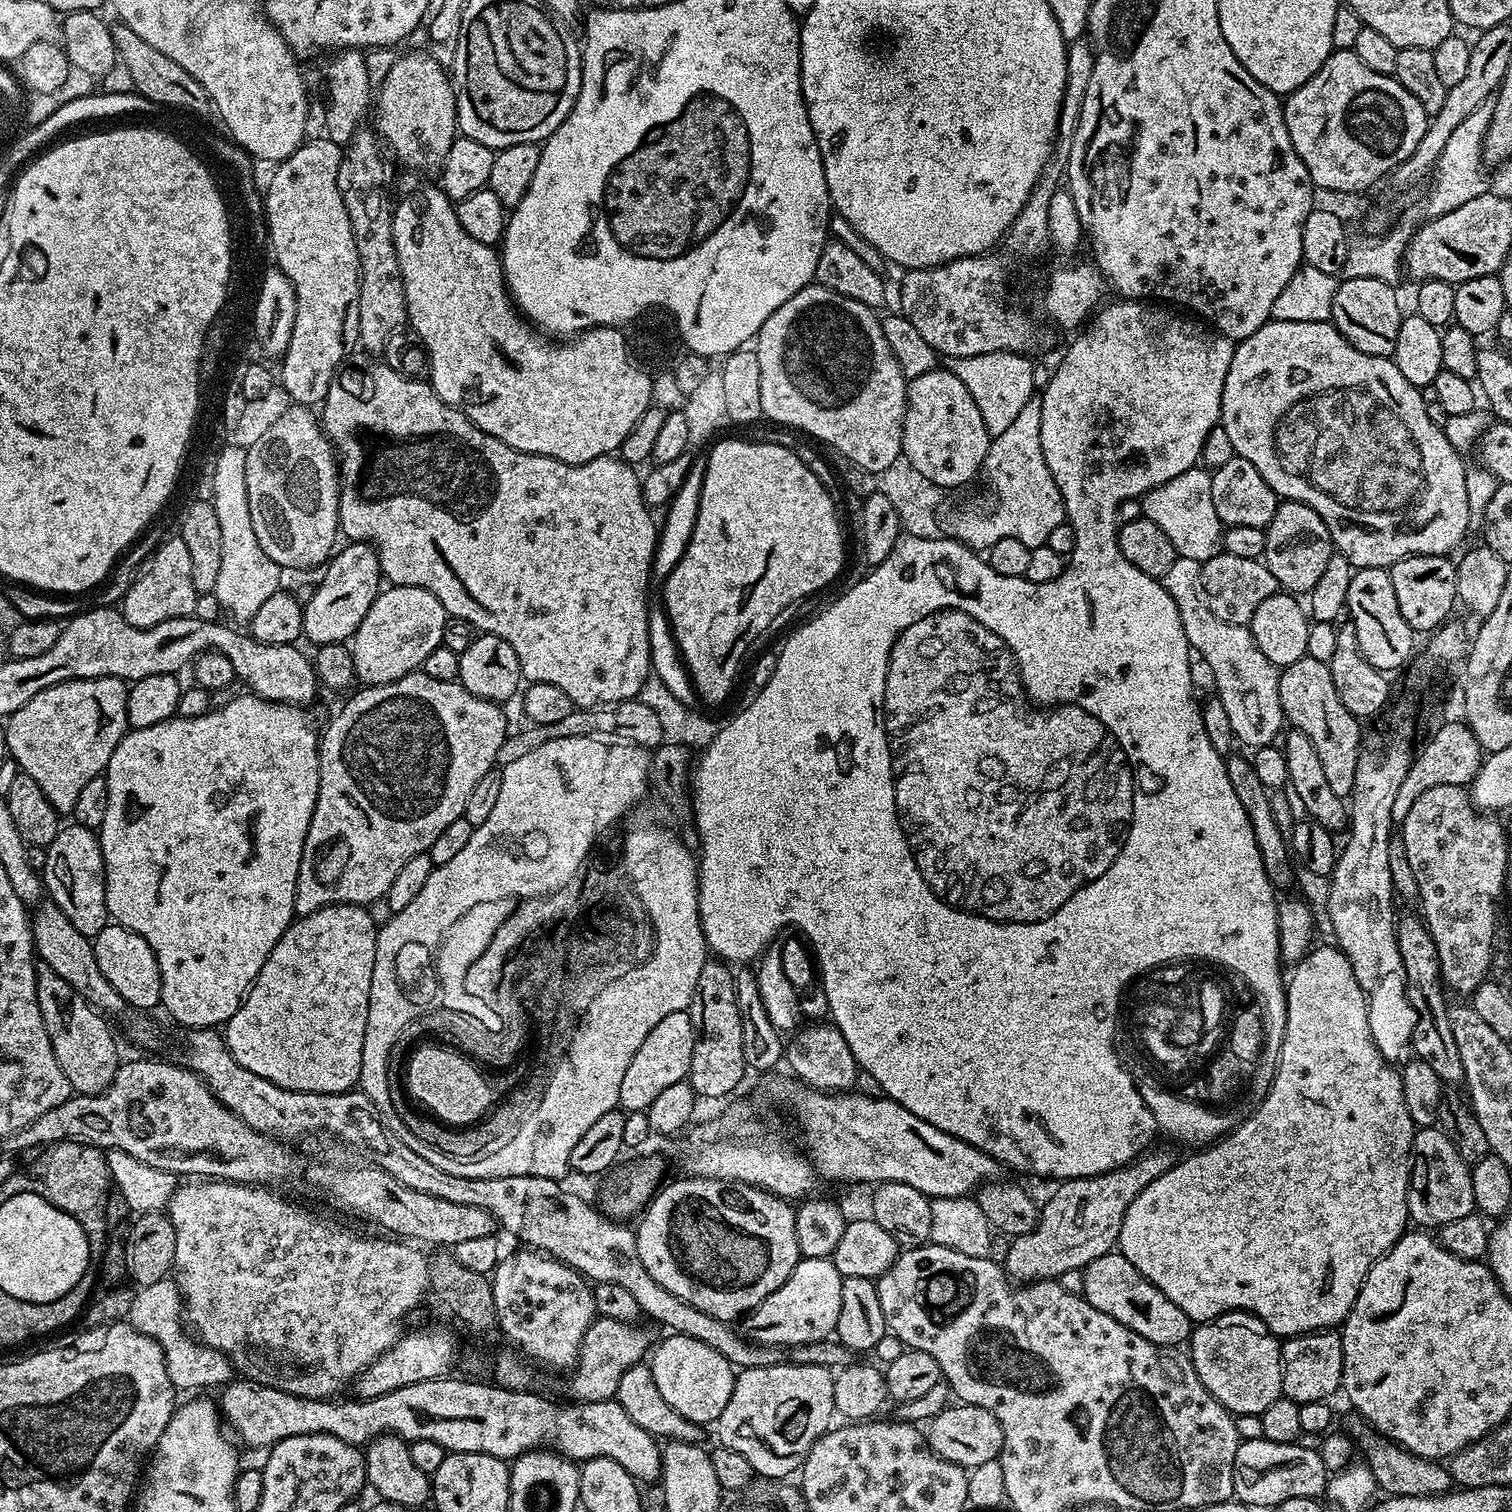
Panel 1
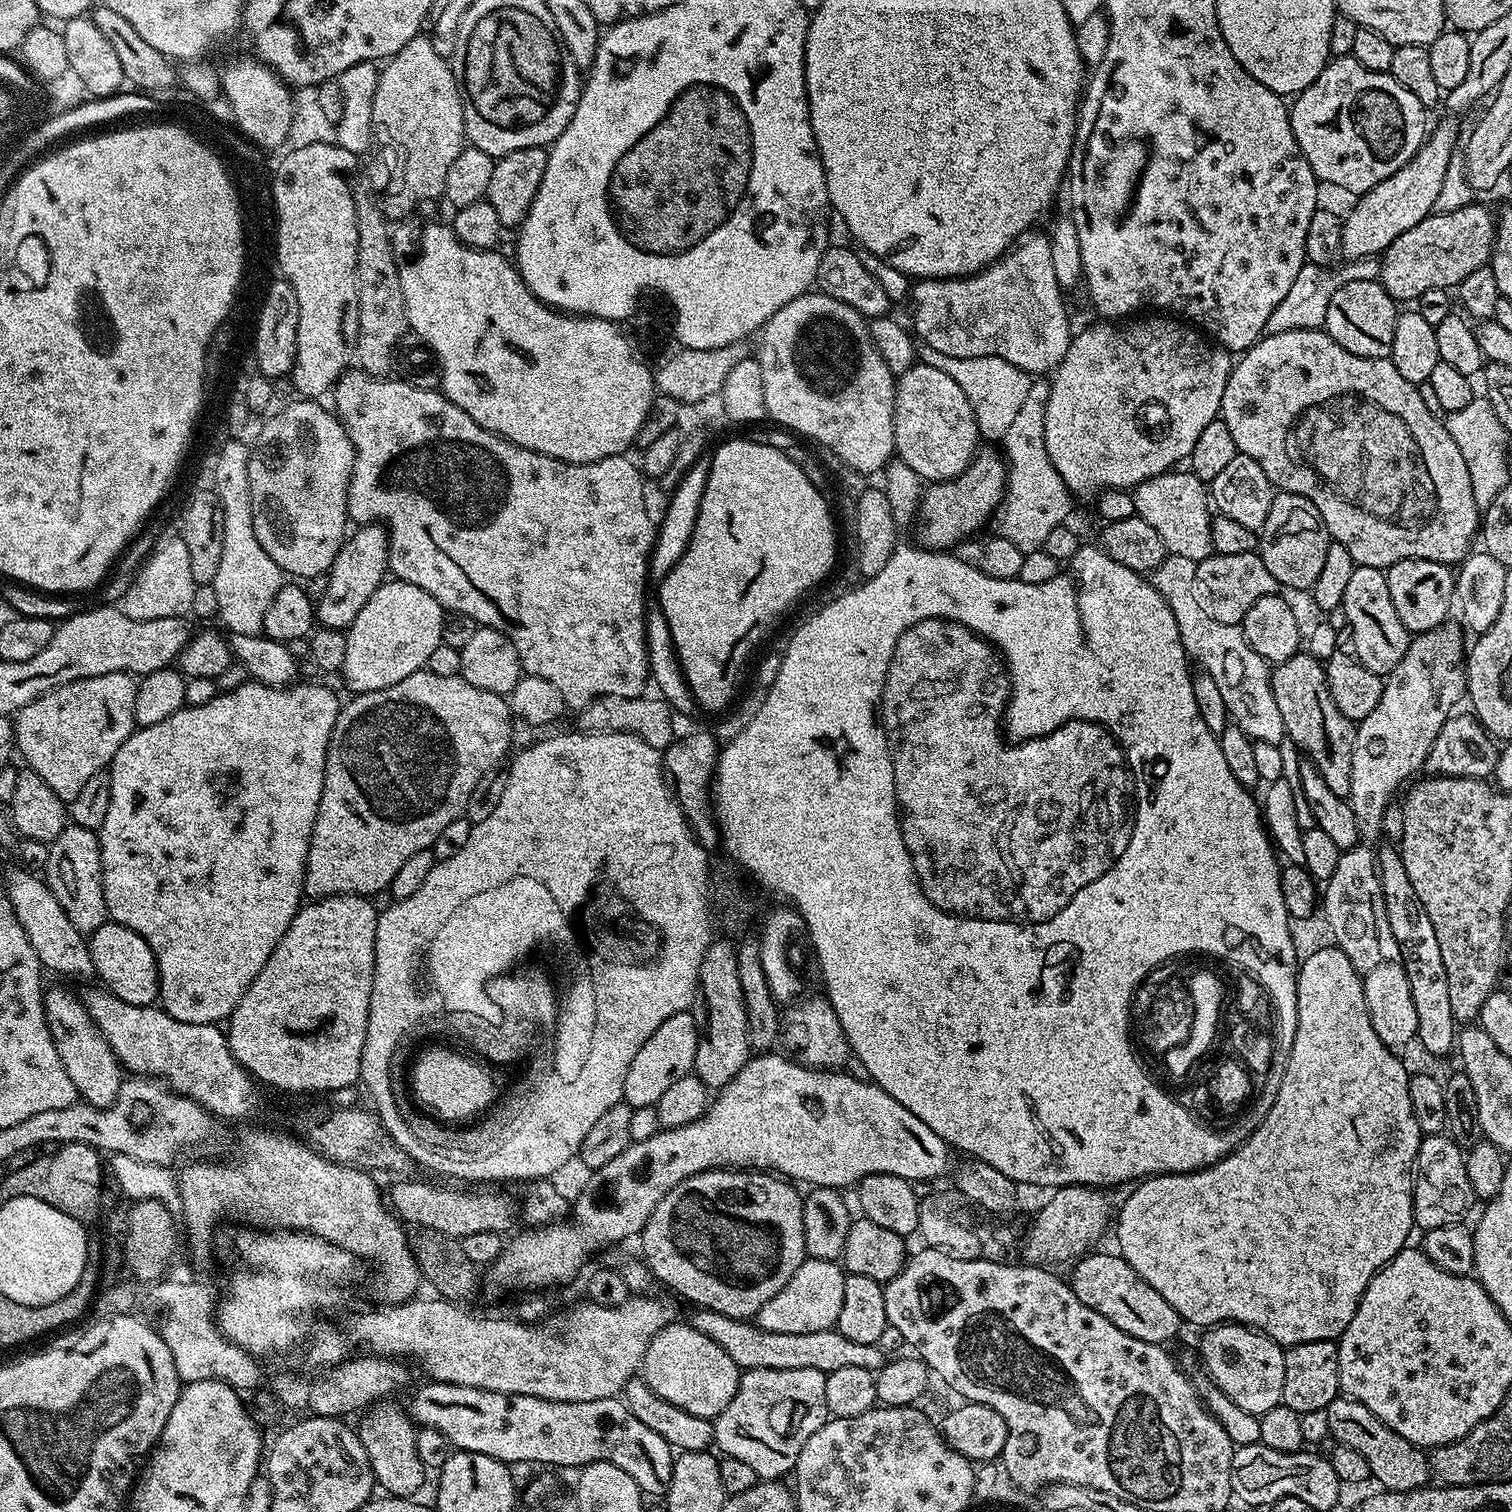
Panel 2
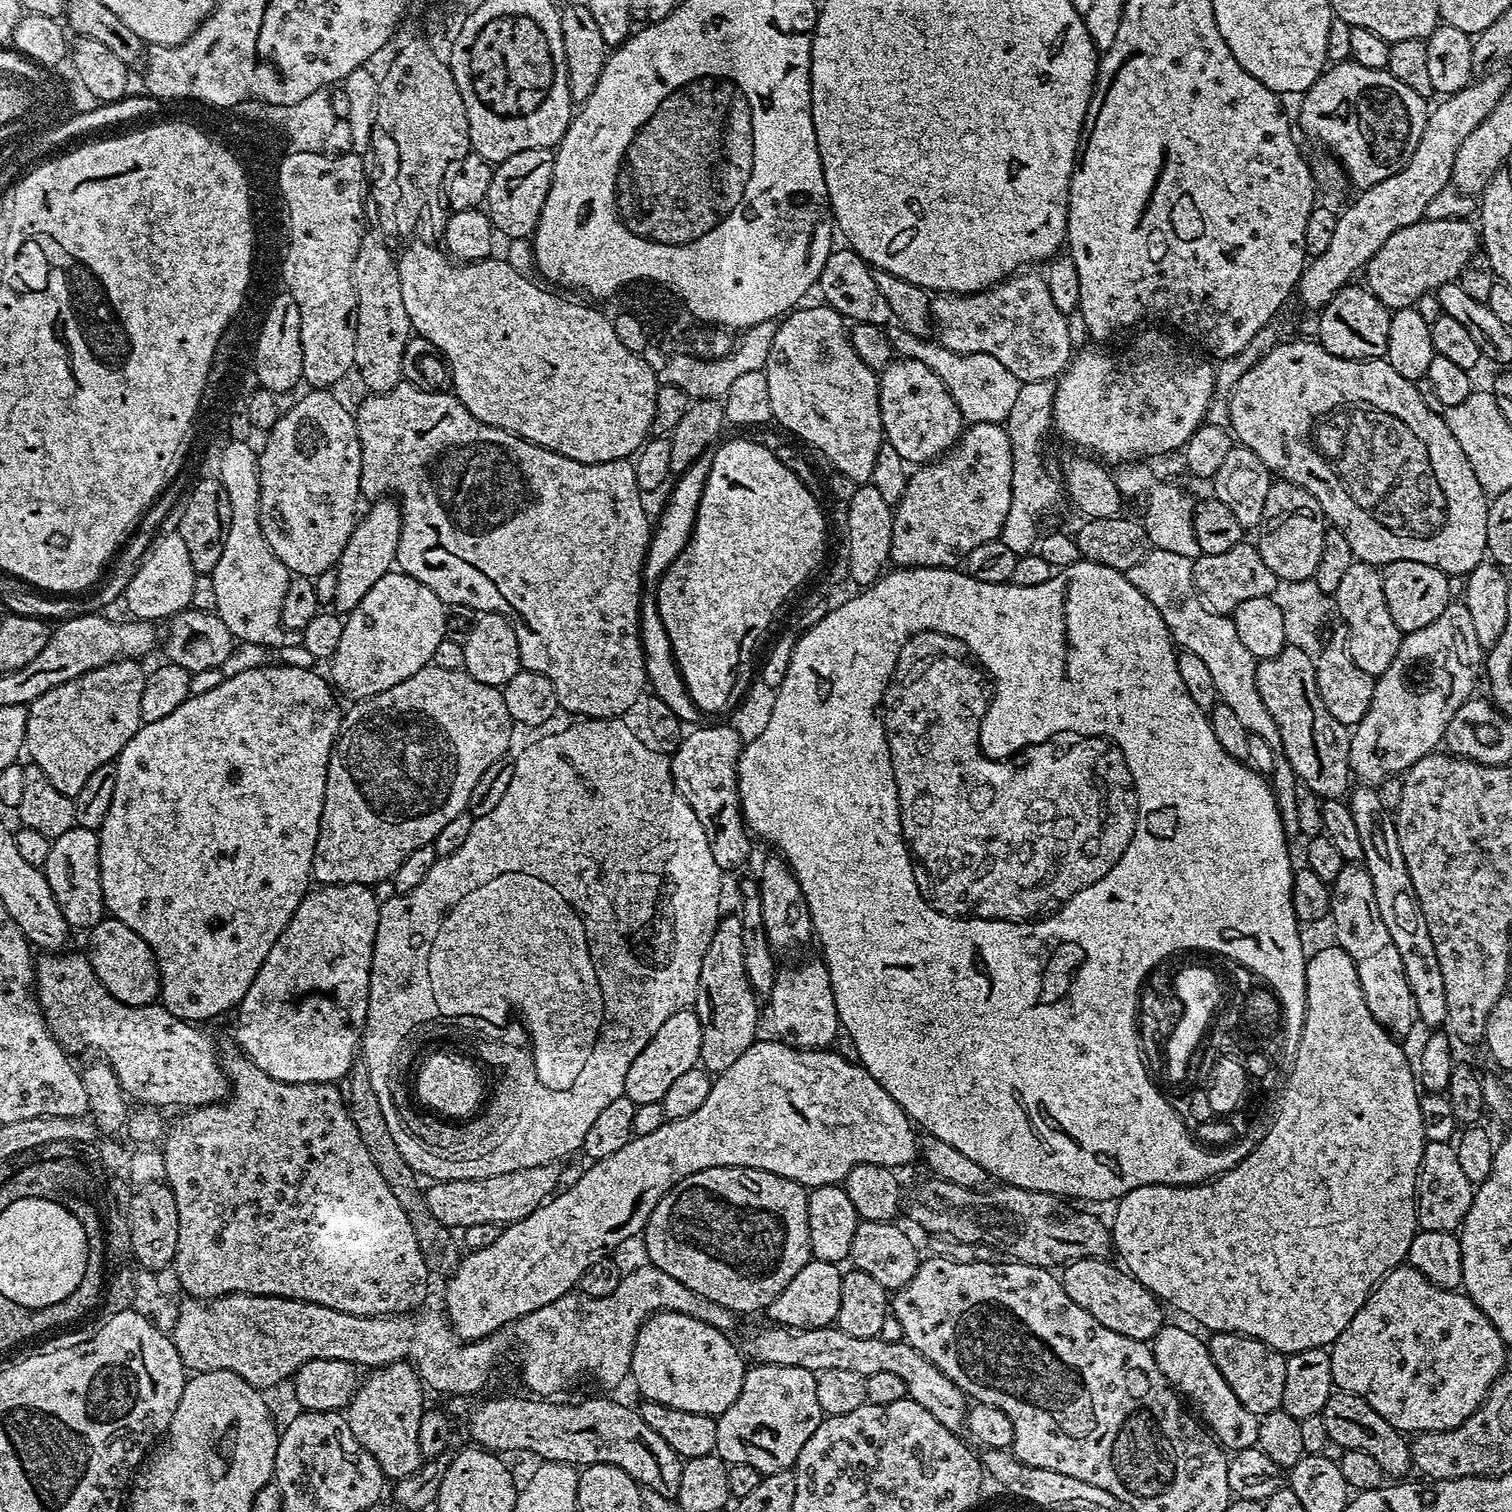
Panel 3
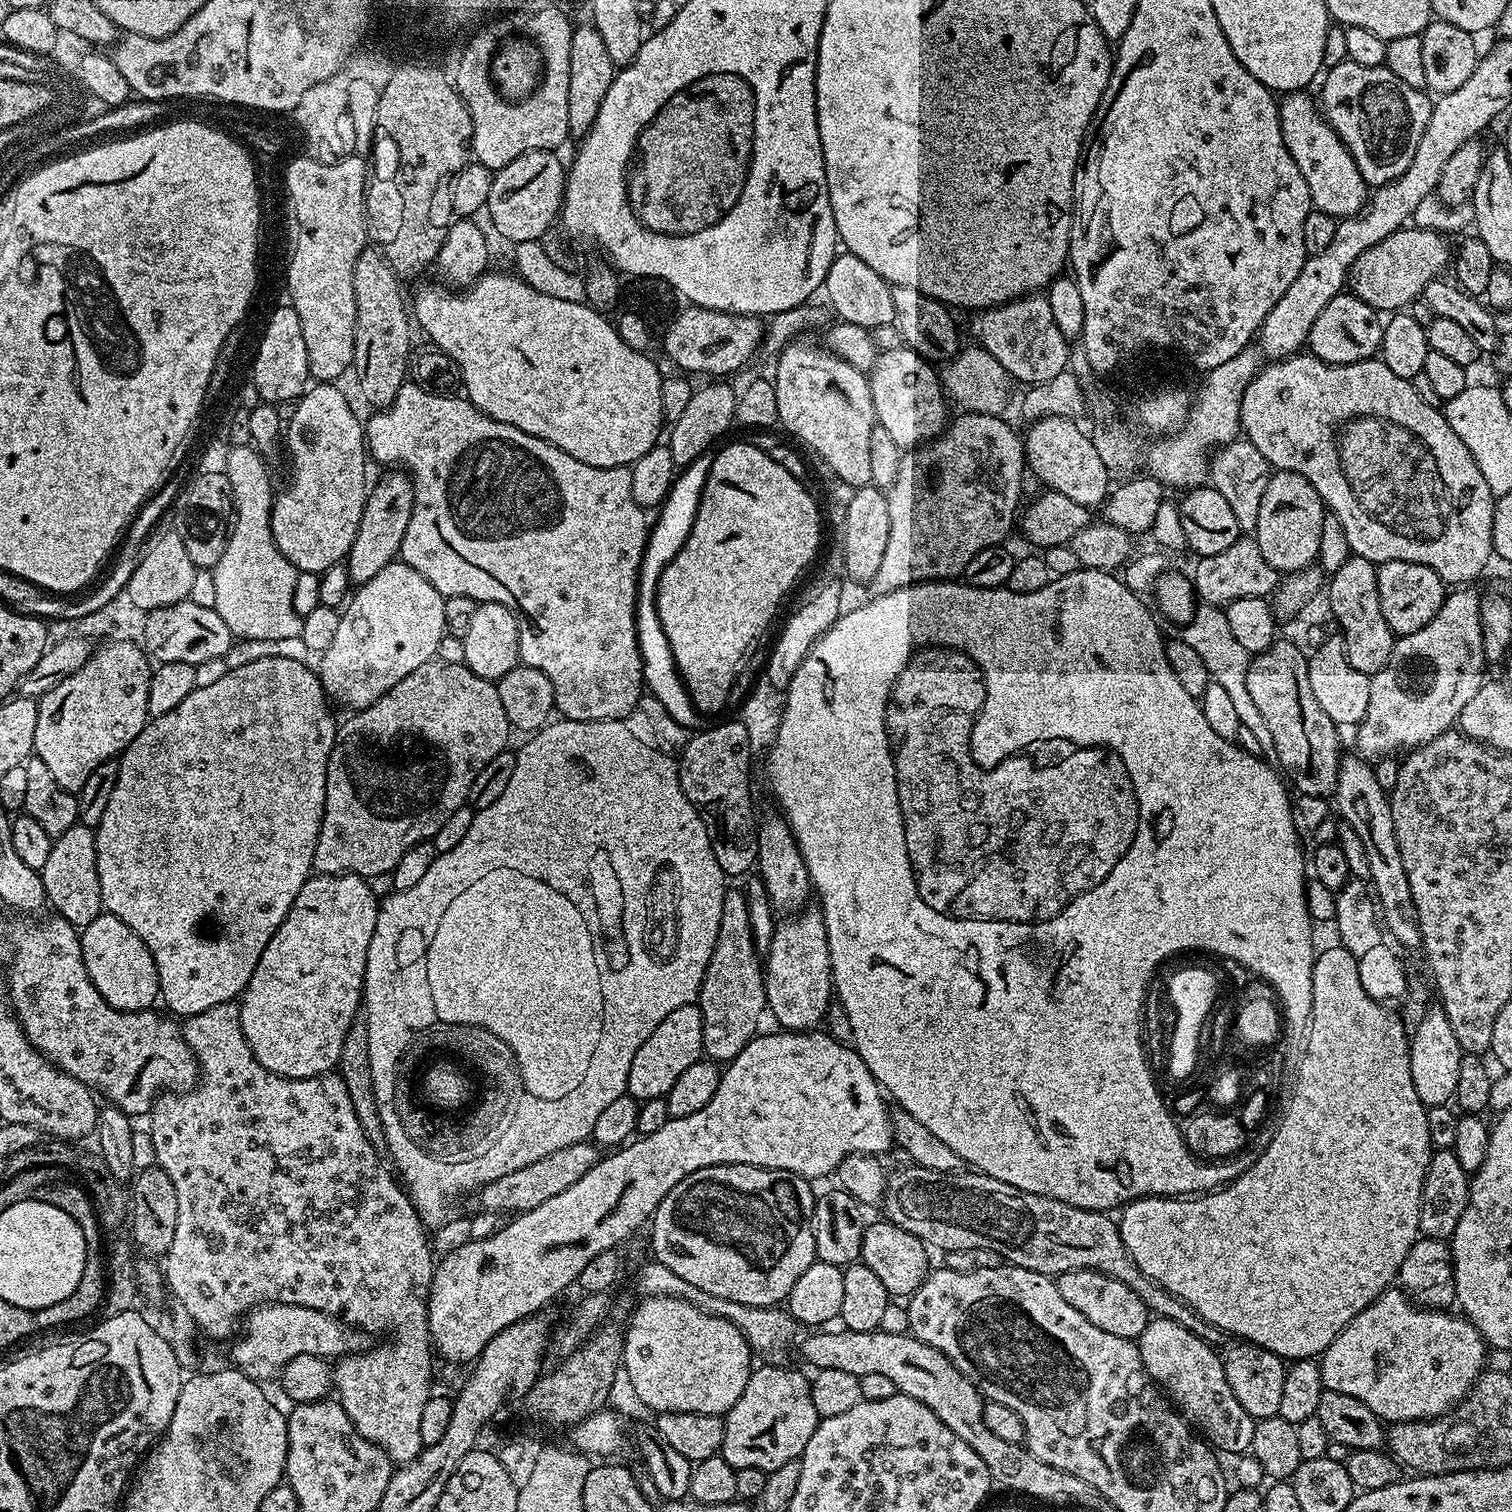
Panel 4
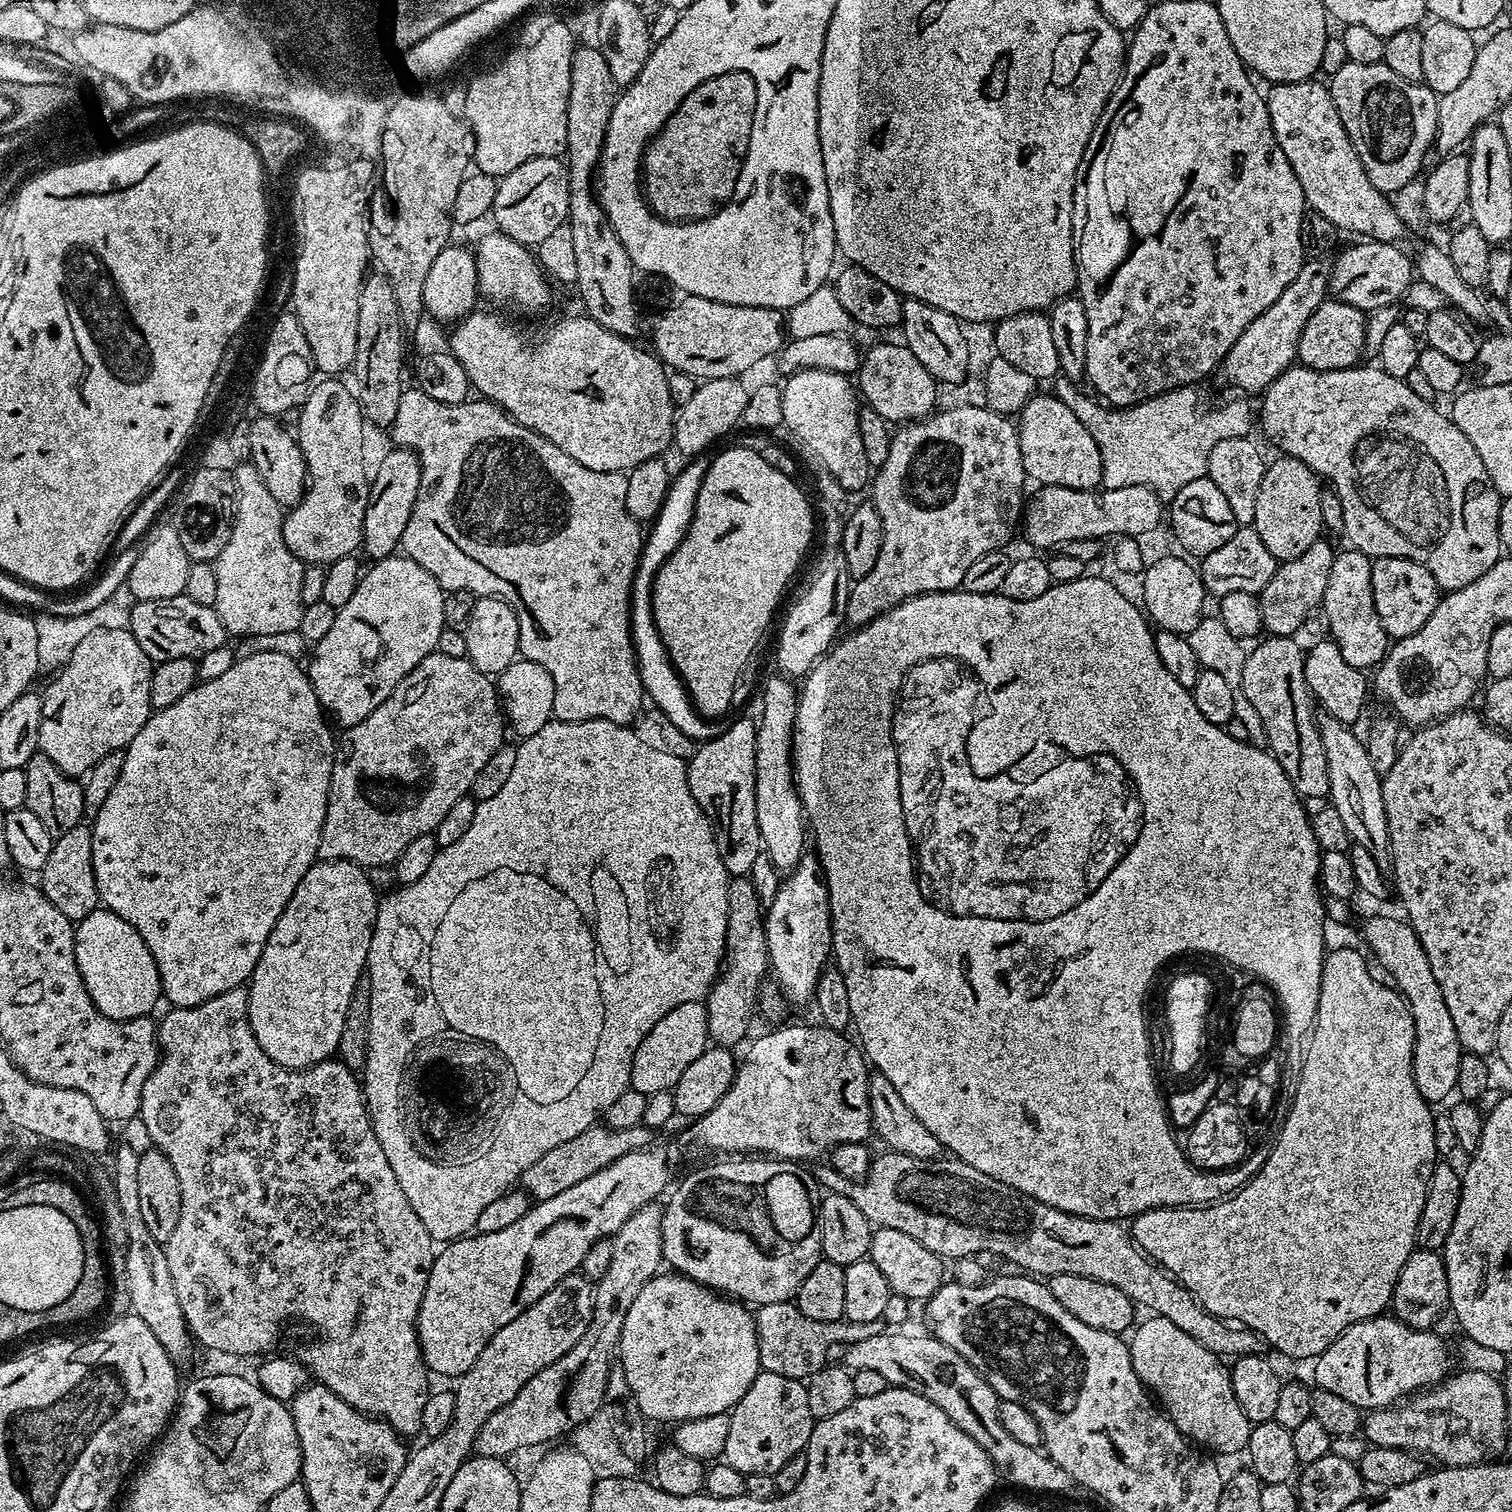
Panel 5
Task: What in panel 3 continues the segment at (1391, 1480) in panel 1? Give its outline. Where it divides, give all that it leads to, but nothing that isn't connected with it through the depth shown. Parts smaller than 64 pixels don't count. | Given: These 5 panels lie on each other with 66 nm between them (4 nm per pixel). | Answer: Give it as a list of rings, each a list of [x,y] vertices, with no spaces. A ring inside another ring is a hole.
[[[1333,1391],[1326,1402],[1323,1413],[1326,1422],[1326,1434],[1329,1440],[1342,1446],[1345,1451],[1362,1451],[1373,1456],[1381,1467],[1383,1475],[1388,1478],[1404,1478],[1413,1471],[1412,1450],[1405,1433],[1399,1432],[1370,1402],[1358,1398],[1349,1392]],[[1392,1476],[1392,1477],[1390,1477]]]

